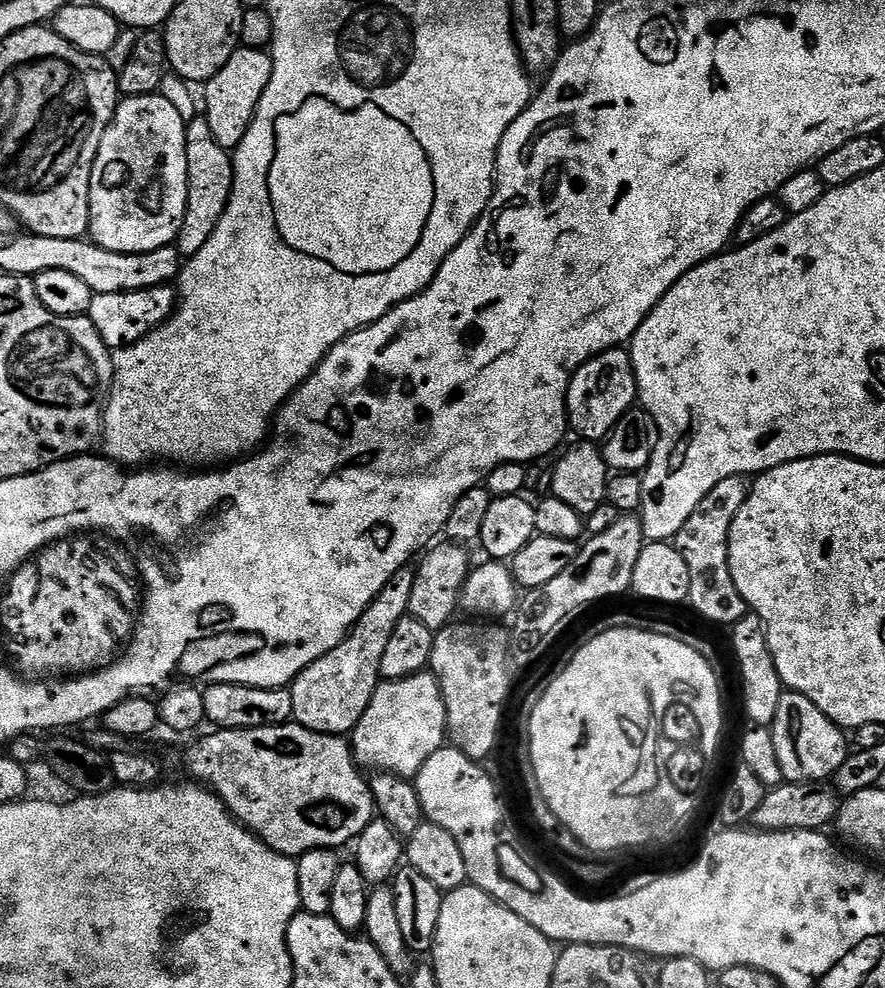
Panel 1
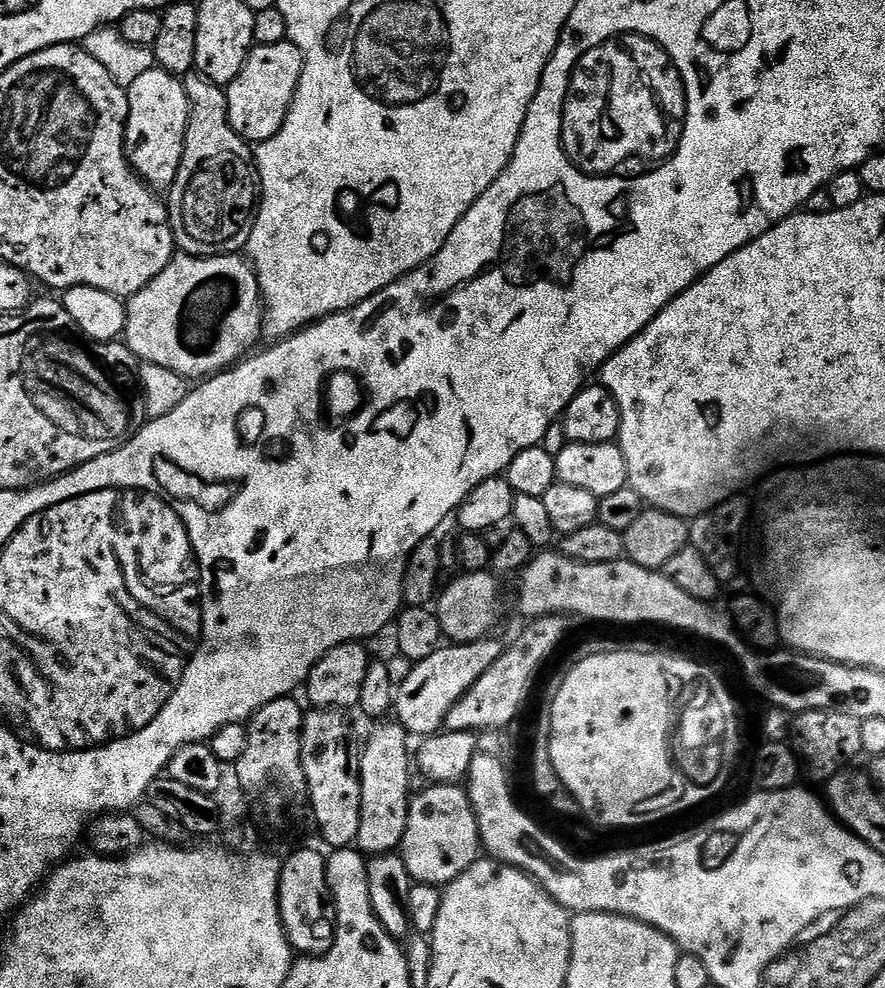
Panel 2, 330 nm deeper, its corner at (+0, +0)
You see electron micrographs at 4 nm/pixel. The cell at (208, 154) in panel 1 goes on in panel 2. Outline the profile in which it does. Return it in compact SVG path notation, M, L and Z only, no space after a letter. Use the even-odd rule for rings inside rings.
M199 74L183 77L188 99L188 125L184 135L184 149L178 172L166 192L168 221L176 239L177 249L189 256L227 256L247 249L252 233L254 213L258 207L258 173L251 147L230 126L228 121L228 93L213 80ZM216 184L224 184L222 189Z

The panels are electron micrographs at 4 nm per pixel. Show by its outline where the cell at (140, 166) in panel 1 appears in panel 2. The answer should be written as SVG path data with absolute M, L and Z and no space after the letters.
M153 66L139 75L127 88L128 121L124 123L124 159L152 187L152 190L171 188L178 172L184 135L188 125L188 99L181 77Z

